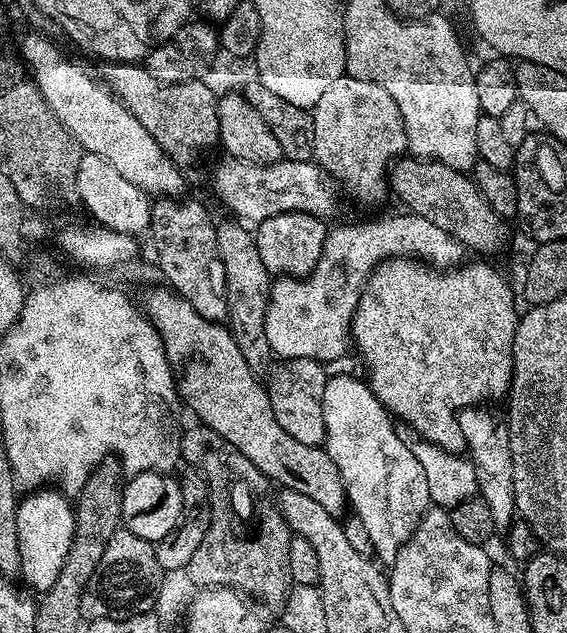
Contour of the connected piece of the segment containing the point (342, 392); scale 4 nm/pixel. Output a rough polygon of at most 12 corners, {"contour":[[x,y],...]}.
{"contour":[[333,375],[323,447],[376,559],[431,507],[423,466],[364,379]]}

